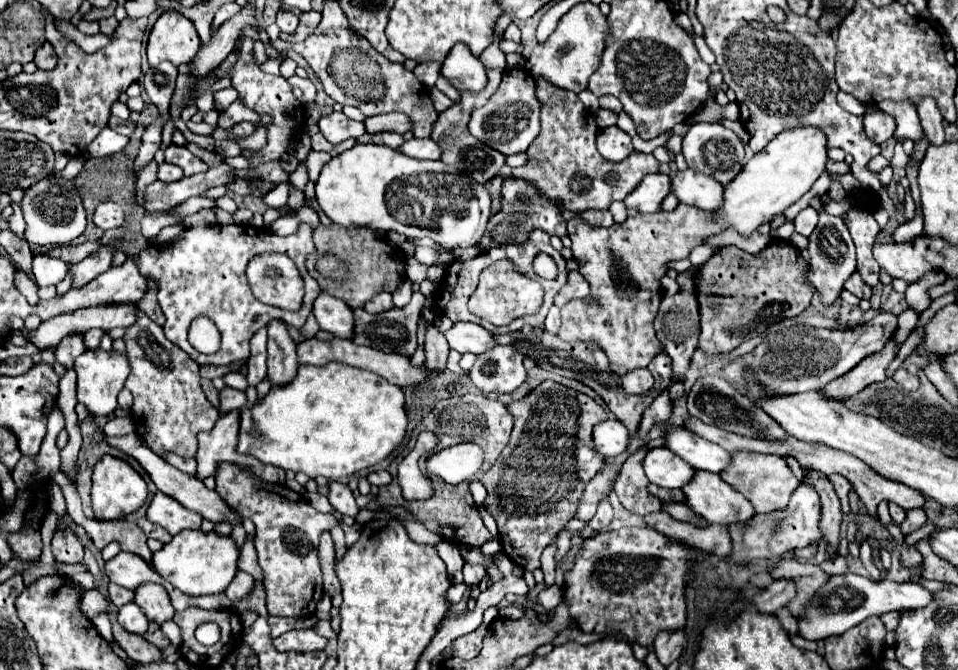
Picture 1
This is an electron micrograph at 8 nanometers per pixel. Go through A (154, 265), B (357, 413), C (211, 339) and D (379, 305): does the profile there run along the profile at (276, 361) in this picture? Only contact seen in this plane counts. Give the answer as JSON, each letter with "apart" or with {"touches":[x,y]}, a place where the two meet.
{"A":{"touches":[277,319]},"B":{"touches":[287,382]},"C":"apart","D":"apart"}

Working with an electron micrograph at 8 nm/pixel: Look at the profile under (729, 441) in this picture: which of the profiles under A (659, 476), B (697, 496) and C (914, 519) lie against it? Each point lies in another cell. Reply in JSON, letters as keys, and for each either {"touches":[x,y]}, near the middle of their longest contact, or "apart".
{"A":"apart","B":"apart","C":{"touches":[914,508]}}

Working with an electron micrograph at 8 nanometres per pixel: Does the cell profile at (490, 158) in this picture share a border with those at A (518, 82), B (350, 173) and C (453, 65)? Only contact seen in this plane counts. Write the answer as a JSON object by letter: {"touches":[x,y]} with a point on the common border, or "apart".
{"A":{"touches":[470,117]},"B":{"touches":[454,164]},"C":{"touches":[479,90]}}

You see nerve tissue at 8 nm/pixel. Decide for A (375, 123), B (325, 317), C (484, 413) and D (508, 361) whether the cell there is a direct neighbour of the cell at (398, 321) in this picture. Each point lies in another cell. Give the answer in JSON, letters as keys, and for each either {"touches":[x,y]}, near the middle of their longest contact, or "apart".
{"A":"apart","B":{"touches":[353,324]},"C":"apart","D":"apart"}

